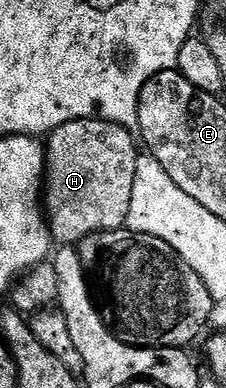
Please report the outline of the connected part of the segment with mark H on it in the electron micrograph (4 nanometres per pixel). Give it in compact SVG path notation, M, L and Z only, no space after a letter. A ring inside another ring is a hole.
M79 119L70 121L58 129L54 129L46 139L46 166L44 169L44 190L42 192L42 202L46 208L46 218L48 220L48 230L52 232L53 240L60 245L79 245L86 237L90 237L99 231L118 231L128 222L130 213L130 197L134 197L134 177L138 169L138 161L141 152L136 151L138 139L131 131L127 131L122 125L114 125L110 121L101 119Z

